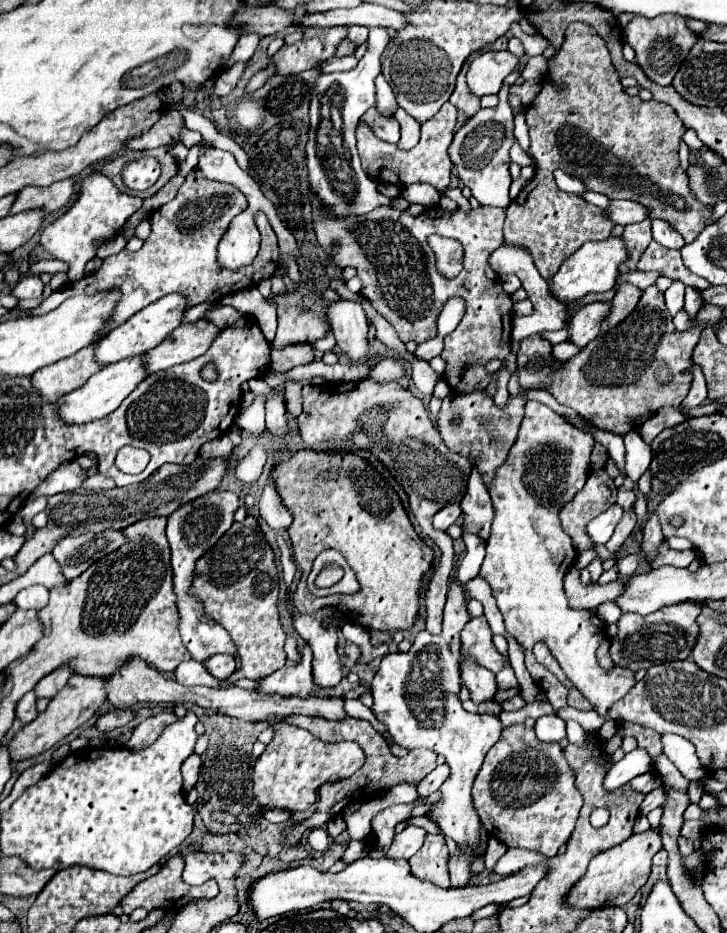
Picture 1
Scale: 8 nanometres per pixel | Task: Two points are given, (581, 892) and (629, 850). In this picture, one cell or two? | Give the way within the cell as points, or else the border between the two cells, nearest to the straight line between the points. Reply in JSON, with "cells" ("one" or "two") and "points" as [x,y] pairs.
{"cells":"one","points":[[582,888],[607,876],[621,869]]}

